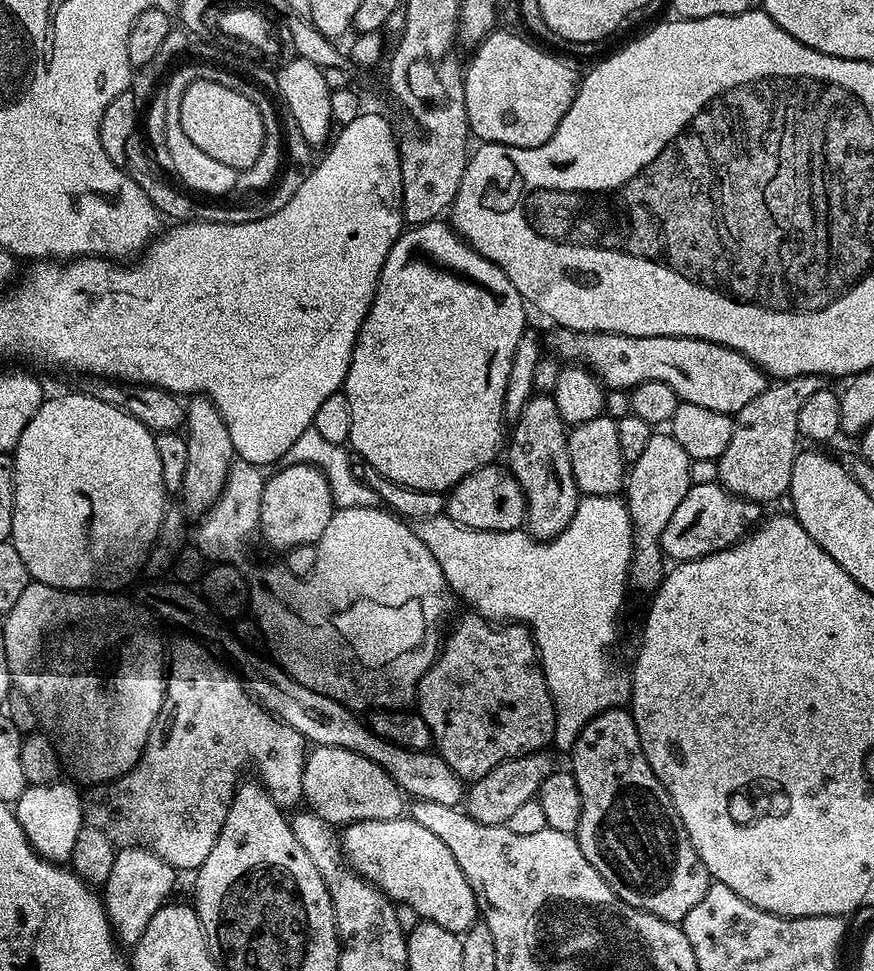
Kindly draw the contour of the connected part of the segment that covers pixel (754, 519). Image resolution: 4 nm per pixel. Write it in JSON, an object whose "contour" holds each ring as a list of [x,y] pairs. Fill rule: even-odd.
{"contour":[[[696,482],[689,488],[686,498],[678,505],[678,510],[674,510],[674,518],[666,522],[666,530],[662,530],[660,535],[660,551],[672,562],[683,562],[685,560],[697,560],[703,556],[714,554],[718,550],[726,550],[734,546],[739,540],[743,540],[753,528],[761,523],[761,505],[754,500],[744,500],[740,496],[735,496],[733,492],[727,490],[716,482]]]}

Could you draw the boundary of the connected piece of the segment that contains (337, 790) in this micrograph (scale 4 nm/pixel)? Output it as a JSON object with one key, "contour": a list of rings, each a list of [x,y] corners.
{"contour":[[[313,747],[304,758],[302,790],[304,791],[303,803],[318,818],[333,826],[347,826],[359,820],[399,820],[406,812],[405,793],[393,782],[390,774],[386,774],[382,766],[370,762],[370,758],[362,758],[362,754],[354,754],[354,750]]]}

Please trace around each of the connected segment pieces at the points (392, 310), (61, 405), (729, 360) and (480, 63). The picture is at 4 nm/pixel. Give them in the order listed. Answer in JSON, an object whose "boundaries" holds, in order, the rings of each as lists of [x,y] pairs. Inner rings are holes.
{"boundaries":[[[[443,219],[432,220],[428,224],[417,224],[401,232],[380,271],[376,293],[360,327],[350,358],[350,370],[344,379],[342,391],[350,402],[348,444],[351,451],[359,459],[370,462],[370,466],[374,466],[378,474],[386,474],[386,478],[402,486],[431,492],[447,493],[472,471],[491,465],[497,459],[495,456],[499,452],[501,455],[506,444],[504,418],[506,380],[510,378],[510,362],[514,362],[514,349],[518,347],[518,338],[522,338],[526,327],[524,308],[526,309],[526,301],[518,294],[518,290],[514,290],[514,282],[506,278],[506,274],[498,265],[482,258],[482,254],[478,254],[465,240],[462,240],[451,223]]],[[[72,392],[69,396],[56,396],[45,399],[43,406],[30,418],[30,426],[22,430],[22,438],[18,438],[14,449],[16,473],[16,493],[14,494],[14,518],[12,519],[12,535],[10,542],[14,550],[26,562],[29,577],[35,583],[45,584],[51,588],[62,588],[66,592],[83,592],[85,590],[112,590],[123,576],[128,576],[136,567],[145,563],[150,549],[157,543],[160,535],[160,523],[166,507],[166,493],[162,482],[162,462],[158,459],[158,446],[155,435],[138,422],[129,412],[124,412],[118,406],[110,406],[110,402],[102,402],[84,392]]],[[[556,328],[546,336],[546,344],[553,348],[551,351],[561,361],[591,370],[605,389],[631,390],[642,382],[666,382],[666,386],[673,388],[683,403],[706,406],[706,410],[734,414],[742,410],[746,402],[758,398],[758,394],[762,394],[770,384],[765,372],[757,364],[747,360],[741,352],[735,352],[721,344],[685,336],[620,336],[617,332],[575,332],[569,328]]],[[[493,30],[471,53],[472,65],[463,73],[464,101],[468,115],[468,127],[477,141],[486,144],[505,144],[519,148],[542,146],[558,130],[558,122],[570,110],[576,97],[581,73],[568,60],[543,52],[536,44],[515,36],[512,32]]]]}

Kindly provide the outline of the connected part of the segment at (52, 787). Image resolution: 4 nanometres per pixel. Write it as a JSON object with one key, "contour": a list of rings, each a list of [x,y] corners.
{"contour":[[[57,782],[54,784],[29,784],[14,805],[18,826],[26,836],[32,849],[43,860],[57,866],[69,863],[74,854],[74,842],[78,834],[86,827],[84,819],[84,801],[77,785]]]}

